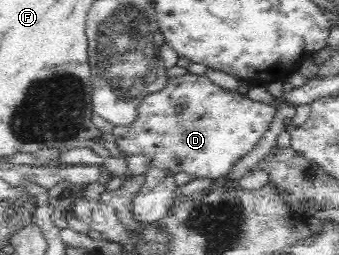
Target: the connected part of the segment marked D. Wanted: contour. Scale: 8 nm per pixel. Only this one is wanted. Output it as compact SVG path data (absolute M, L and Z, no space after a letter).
M187 73L182 76L168 77L166 85L160 91L152 92L142 100L142 103L139 104L137 118L129 126L116 126L112 133L116 135L116 141L118 141L117 147L121 150L122 155L140 155L141 153L152 159L151 167L169 169L174 174L184 171L184 173L188 173L194 179L206 179L206 177L210 177L213 180L226 176L244 155L252 151L252 148L258 143L262 135L266 133L275 113L276 109L270 105L266 105L266 103L256 103L256 101L252 101L248 96L245 97L239 92L226 92L219 85L212 83L206 75L199 76Z

